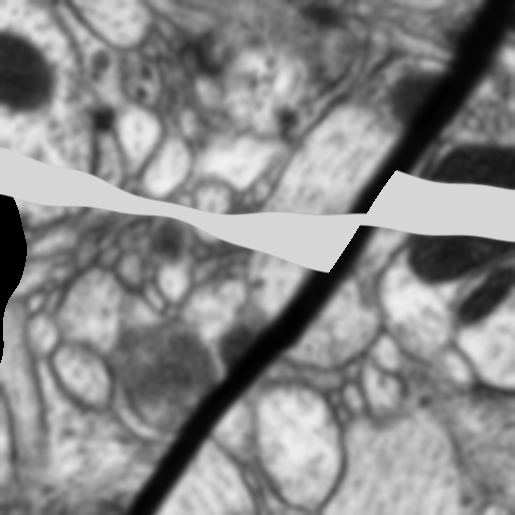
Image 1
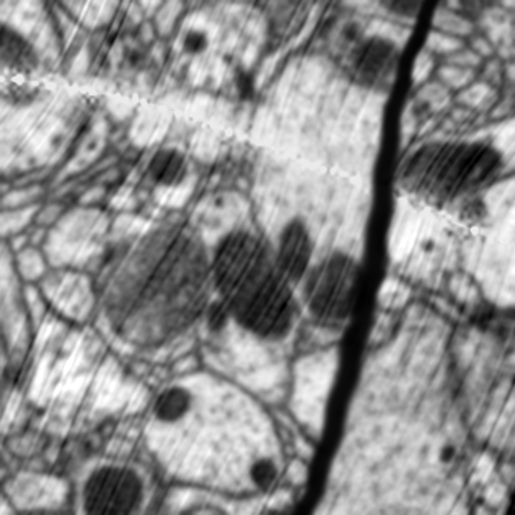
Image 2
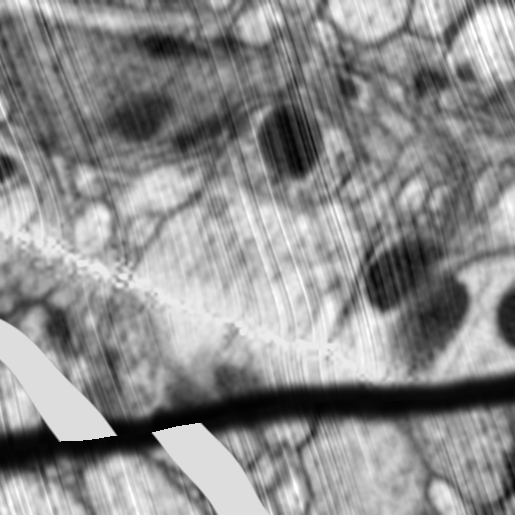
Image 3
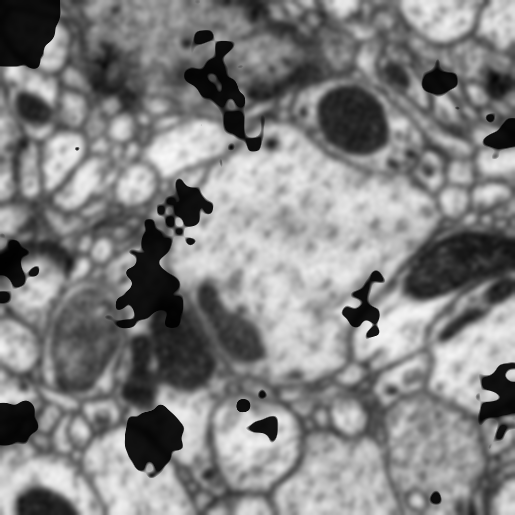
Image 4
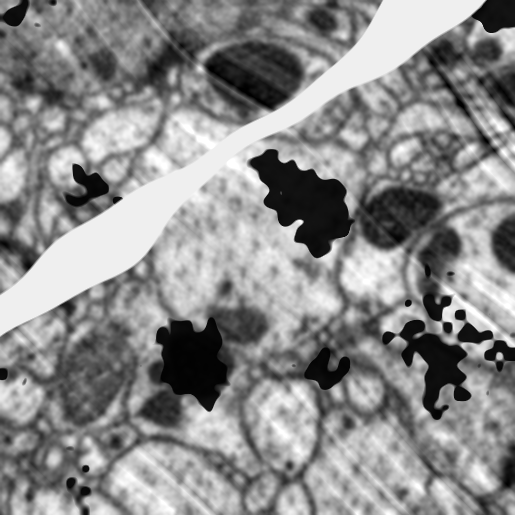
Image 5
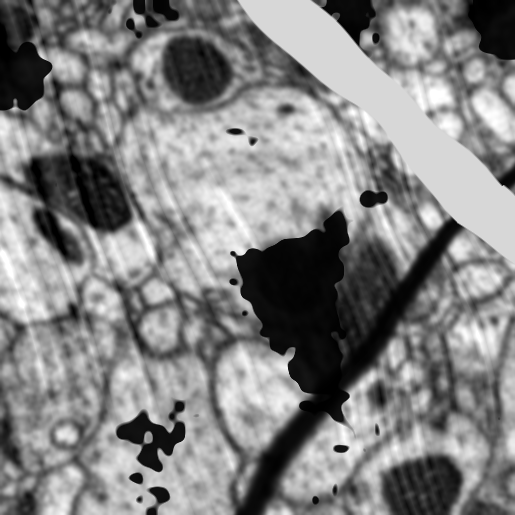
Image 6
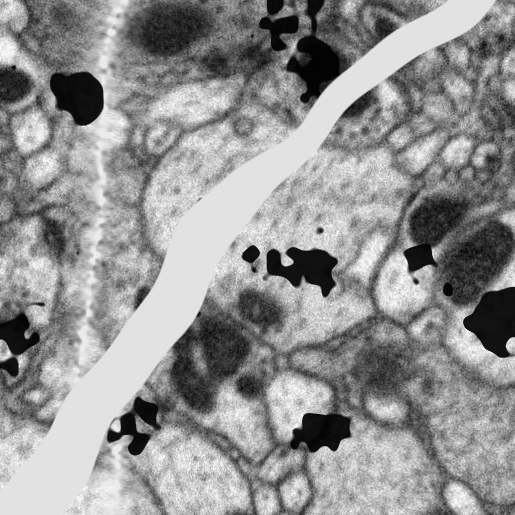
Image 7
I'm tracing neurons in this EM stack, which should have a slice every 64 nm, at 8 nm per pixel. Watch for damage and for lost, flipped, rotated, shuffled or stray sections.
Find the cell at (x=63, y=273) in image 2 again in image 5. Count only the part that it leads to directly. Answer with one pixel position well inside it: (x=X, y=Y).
(x=18, y=398)

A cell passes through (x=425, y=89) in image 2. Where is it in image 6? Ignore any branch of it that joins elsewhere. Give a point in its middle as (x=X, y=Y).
(x=108, y=121)

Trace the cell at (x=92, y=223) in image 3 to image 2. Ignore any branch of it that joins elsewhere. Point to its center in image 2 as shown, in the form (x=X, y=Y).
(x=208, y=148)

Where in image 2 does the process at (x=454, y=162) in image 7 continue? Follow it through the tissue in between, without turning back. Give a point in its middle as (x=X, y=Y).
(x=477, y=94)

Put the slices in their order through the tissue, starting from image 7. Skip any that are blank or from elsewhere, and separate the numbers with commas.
7, 3, 5, 4, 6, 1, 2

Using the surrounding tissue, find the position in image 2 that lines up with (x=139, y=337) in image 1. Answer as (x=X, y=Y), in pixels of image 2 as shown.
(x=131, y=250)

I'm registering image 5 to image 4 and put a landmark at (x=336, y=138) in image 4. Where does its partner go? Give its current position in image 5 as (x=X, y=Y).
(x=239, y=100)

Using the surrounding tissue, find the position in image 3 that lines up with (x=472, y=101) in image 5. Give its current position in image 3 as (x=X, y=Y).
(x=468, y=123)

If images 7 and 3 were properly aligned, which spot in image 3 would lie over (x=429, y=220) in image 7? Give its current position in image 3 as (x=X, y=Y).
(x=385, y=278)

